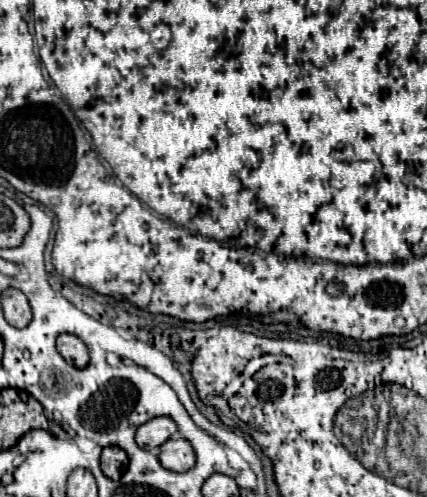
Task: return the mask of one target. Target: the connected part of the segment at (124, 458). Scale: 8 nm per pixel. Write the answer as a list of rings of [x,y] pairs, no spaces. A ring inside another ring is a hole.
[[[106,446],[102,450],[102,472],[110,480],[120,480],[128,468],[128,454],[120,446]]]

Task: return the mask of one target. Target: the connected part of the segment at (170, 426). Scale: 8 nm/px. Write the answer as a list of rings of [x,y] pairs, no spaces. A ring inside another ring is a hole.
[[[156,416],[138,428],[136,444],[146,450],[160,448],[174,434],[176,434],[176,422],[168,416]]]

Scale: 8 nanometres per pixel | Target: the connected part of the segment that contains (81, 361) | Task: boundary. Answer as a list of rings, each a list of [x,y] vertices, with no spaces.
[[[60,334],[56,338],[56,346],[58,346],[58,352],[62,354],[62,358],[66,358],[68,364],[74,364],[78,368],[88,364],[88,348],[78,336],[74,336],[74,334]]]

